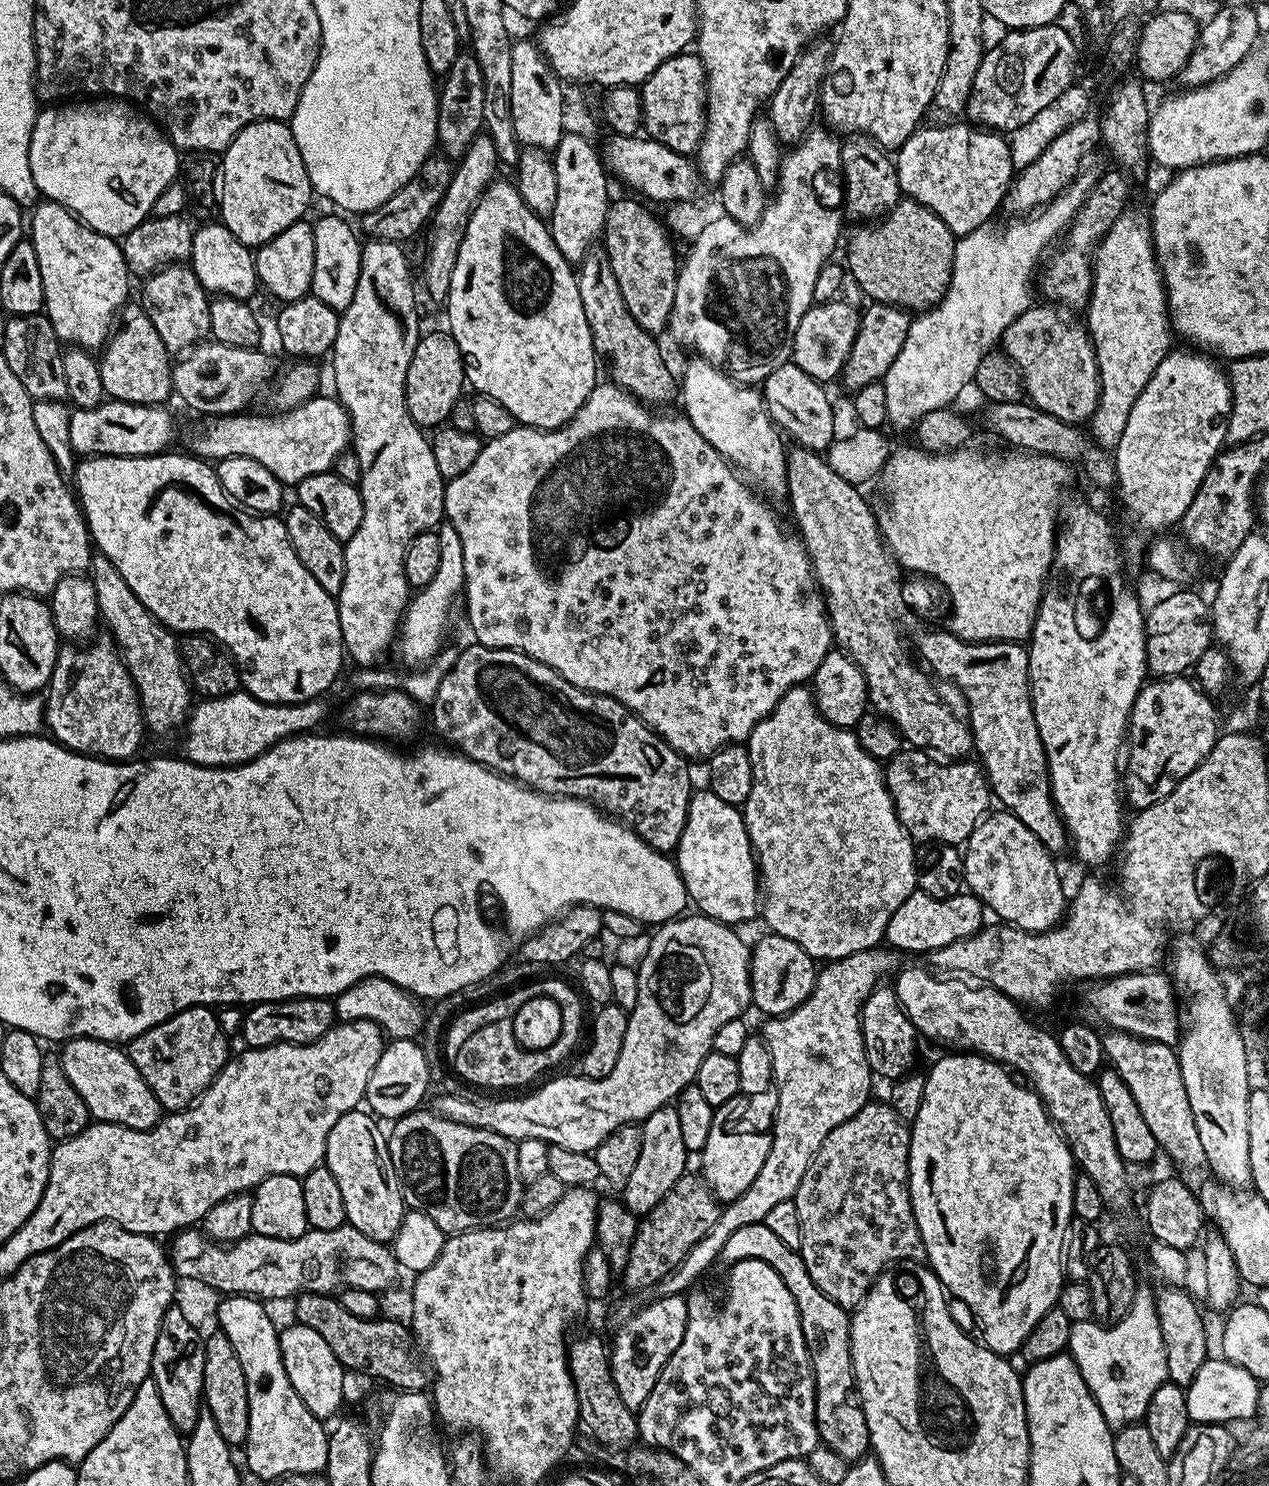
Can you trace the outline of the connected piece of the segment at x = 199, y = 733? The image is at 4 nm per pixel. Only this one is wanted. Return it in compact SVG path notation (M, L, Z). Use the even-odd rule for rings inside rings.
M243 690L231 692L229 696L204 698L199 703L186 720L188 733L184 736L183 755L207 768L232 768L250 762L268 751L277 740L307 733L311 729L308 727L318 723L324 712L319 699L305 700L302 704L268 704Z

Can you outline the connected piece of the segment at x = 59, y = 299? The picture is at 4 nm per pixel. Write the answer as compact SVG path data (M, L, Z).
M40 202L35 205L34 211L30 239L34 254L38 254L38 270L42 270L43 311L65 345L85 350L103 349L109 343L116 311L128 300L130 273L124 261L123 247L113 237L103 236L77 220L61 204Z

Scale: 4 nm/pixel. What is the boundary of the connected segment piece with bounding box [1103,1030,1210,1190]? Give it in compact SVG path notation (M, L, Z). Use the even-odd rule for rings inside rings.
M1109 1031L1103 1037L1104 1054L1111 1067L1130 1086L1150 1134L1154 1134L1159 1151L1176 1163L1175 1171L1181 1180L1193 1190L1205 1188L1210 1183L1210 1169L1206 1150L1202 1150L1202 1138L1198 1138L1198 1125L1194 1123L1194 1110L1190 1110L1190 1098L1186 1098L1186 1082L1182 1082L1180 1057L1170 1044L1140 1040L1129 1032Z

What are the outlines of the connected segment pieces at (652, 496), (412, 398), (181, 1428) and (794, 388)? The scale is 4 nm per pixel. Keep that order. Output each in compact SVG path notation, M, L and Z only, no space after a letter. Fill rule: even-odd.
M615 382L597 383L596 389L586 398L582 410L574 414L570 423L562 428L545 430L543 428L525 428L517 426L510 430L510 434L502 434L502 438L494 438L487 441L481 447L478 458L474 458L470 470L458 474L458 478L447 481L444 486L444 515L449 523L458 530L458 536L462 538L462 554L464 555L464 588L463 593L468 594L468 624L479 643L491 648L512 648L516 652L525 652L530 658L550 666L566 682L578 686L587 692L596 692L600 696L609 696L618 702L622 702L635 716L652 731L657 732L667 744L685 758L701 756L707 758L715 754L719 748L725 748L728 744L739 744L747 741L754 726L762 722L778 706L782 694L786 694L792 688L811 681L818 666L826 658L826 654L833 647L832 627L828 624L828 613L824 607L824 597L816 583L816 577L812 575L812 566L808 563L807 555L795 539L787 540L784 532L780 529L778 521L772 517L772 512L767 508L769 505L741 477L737 469L725 460L710 442L702 438L698 430L688 423L688 417L683 414L677 416L655 416L651 407L645 406L635 396L631 396L625 388L621 388Z
M447 331L421 335L410 358L410 370L406 370L404 401L412 421L422 430L435 430L447 425L454 406L462 399L460 392L466 388L464 359Z
M178 1307L168 1308L162 1318L158 1342L154 1342L150 1378L158 1386L158 1394L162 1394L162 1406L166 1406L166 1414L170 1414L170 1422L176 1431L181 1434L192 1432L202 1414L204 1399L204 1340L186 1322Z
M789 362L778 366L763 380L762 395L770 418L789 441L796 440L792 442L799 447L813 450L827 450L831 446L834 419L821 381L810 378L806 370Z

